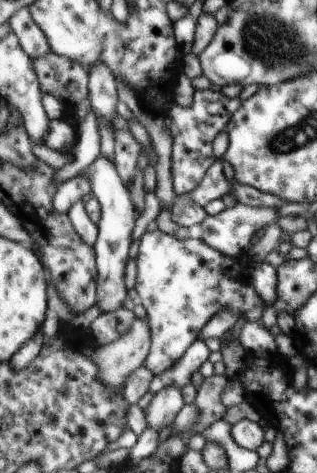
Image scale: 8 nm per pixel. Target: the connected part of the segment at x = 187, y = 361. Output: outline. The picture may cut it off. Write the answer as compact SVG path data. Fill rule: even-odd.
M197 338L169 369L153 376L149 391L155 395L160 389L169 386L175 386L181 390L187 383L191 383L191 375L199 371L199 367L207 361L209 353L207 344Z

